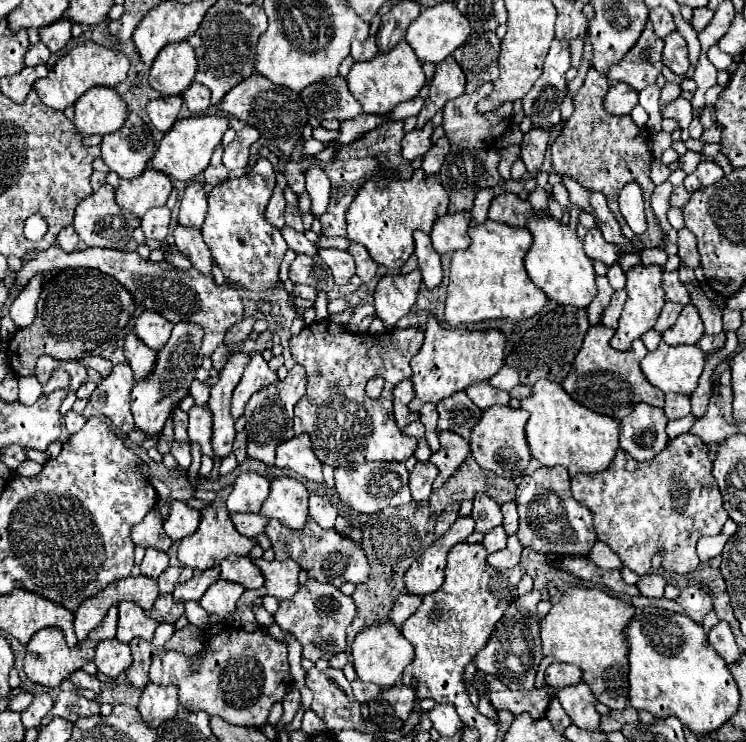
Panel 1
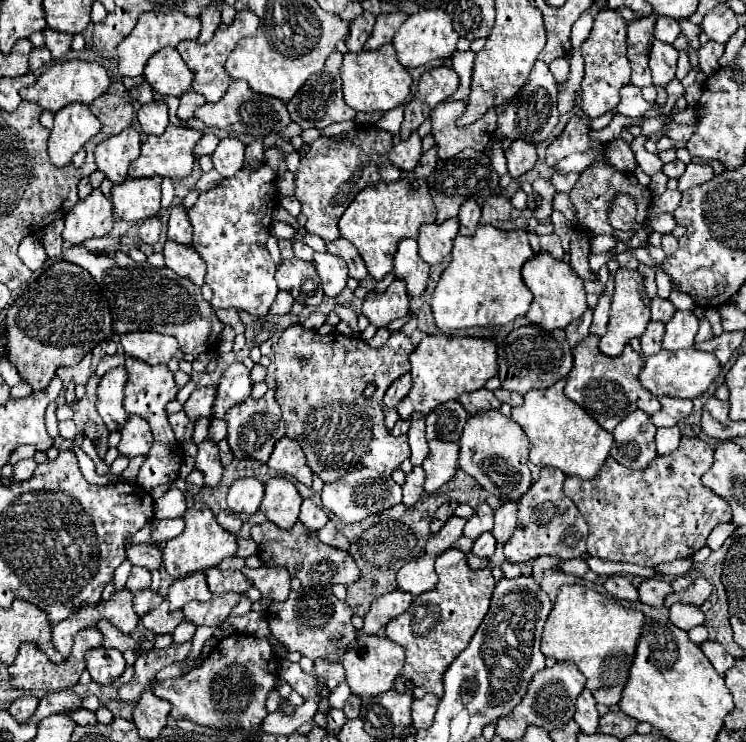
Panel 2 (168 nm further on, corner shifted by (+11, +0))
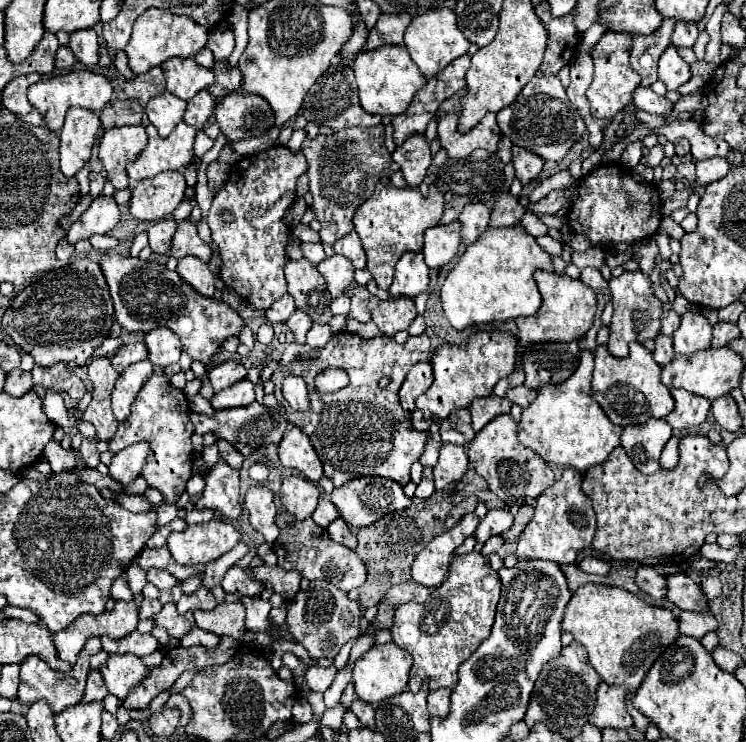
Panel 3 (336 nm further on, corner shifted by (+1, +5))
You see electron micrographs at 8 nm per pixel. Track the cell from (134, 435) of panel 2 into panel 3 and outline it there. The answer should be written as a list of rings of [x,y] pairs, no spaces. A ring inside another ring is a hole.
[[[135,442],[123,450],[119,450],[113,458],[113,462],[109,464],[109,474],[113,476],[113,480],[121,482],[123,486],[127,486],[131,480],[135,480],[141,474],[143,462],[147,458],[147,452],[151,450],[149,442]]]

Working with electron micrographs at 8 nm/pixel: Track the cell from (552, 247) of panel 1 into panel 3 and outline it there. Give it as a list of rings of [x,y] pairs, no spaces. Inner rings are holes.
[[[535,270],[535,282],[543,296],[543,304],[535,314],[515,320],[519,326],[521,346],[527,346],[531,342],[571,342],[587,334],[595,318],[597,294],[581,280],[575,280],[567,274],[547,272],[547,270]]]

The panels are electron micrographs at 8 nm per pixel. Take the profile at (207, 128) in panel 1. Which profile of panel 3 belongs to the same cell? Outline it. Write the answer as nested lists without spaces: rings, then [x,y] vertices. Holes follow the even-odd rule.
[[[179,122],[167,138],[161,138],[153,124],[147,126],[147,134],[149,134],[147,148],[139,154],[135,162],[127,166],[127,174],[131,180],[139,182],[155,178],[159,172],[165,170],[183,172],[187,164],[191,164],[191,160],[195,158],[193,142],[197,128],[189,126],[187,122]]]

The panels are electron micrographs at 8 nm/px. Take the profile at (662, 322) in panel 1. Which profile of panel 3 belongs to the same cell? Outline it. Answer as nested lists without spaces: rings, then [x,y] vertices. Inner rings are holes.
[[[657,334],[659,338],[655,338],[655,350],[653,350],[653,358],[659,366],[665,366],[673,356],[673,342],[671,342],[671,336],[667,334]]]

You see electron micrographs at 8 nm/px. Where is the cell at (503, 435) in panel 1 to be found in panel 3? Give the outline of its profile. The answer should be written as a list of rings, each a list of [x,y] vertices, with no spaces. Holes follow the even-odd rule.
[[[511,414],[493,418],[479,434],[475,434],[467,454],[475,472],[487,480],[491,492],[495,492],[511,508],[533,504],[539,494],[555,482],[553,470],[545,464],[545,460],[517,440],[517,422],[511,418]]]

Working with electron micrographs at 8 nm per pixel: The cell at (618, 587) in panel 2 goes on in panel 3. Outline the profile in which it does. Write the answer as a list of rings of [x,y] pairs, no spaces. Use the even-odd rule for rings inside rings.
[[[643,566],[643,570],[637,572],[635,582],[641,592],[649,594],[653,600],[661,600],[665,596],[665,576],[657,574],[655,568]]]

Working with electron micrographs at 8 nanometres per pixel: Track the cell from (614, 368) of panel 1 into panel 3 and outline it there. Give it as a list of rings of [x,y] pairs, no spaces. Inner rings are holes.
[[[631,342],[627,358],[615,358],[609,354],[607,346],[597,346],[591,396],[599,402],[607,418],[621,428],[629,424],[645,422],[651,416],[665,418],[675,404],[669,394],[669,388],[661,384],[659,374],[661,374],[661,366],[653,360],[653,354],[639,342]]]

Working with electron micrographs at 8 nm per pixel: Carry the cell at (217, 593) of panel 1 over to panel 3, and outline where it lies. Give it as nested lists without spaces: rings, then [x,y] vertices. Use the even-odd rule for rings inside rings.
[[[219,604],[215,610],[195,610],[195,622],[199,628],[209,630],[217,636],[231,636],[243,640],[245,636],[245,604]]]

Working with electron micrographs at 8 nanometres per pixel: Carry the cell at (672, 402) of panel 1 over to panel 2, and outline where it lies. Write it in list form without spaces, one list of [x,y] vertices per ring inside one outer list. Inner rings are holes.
[[[659,397],[659,403],[661,403],[661,411],[651,415],[651,421],[653,421],[655,427],[673,427],[673,425],[679,425],[693,411],[693,403],[689,399]]]

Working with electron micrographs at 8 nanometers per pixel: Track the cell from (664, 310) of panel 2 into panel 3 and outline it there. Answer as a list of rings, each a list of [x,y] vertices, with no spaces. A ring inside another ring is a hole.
[[[673,310],[671,312],[663,312],[663,316],[661,316],[661,332],[671,336],[673,330],[679,328],[679,322],[681,322],[681,316],[677,312],[673,312]]]

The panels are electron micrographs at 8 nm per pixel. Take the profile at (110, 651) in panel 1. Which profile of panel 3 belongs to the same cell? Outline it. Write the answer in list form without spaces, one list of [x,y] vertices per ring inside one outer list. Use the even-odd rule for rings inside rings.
[[[109,654],[107,662],[101,666],[101,674],[109,694],[125,700],[129,690],[147,674],[147,666],[135,654]]]

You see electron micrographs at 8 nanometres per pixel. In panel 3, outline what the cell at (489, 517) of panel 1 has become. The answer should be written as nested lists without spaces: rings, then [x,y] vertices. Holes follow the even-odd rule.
[[[501,508],[487,510],[487,516],[479,522],[479,526],[475,530],[475,538],[479,542],[485,542],[487,538],[491,538],[495,534],[503,534],[505,530],[509,530],[511,524],[513,524],[513,516],[507,510],[501,510]]]

